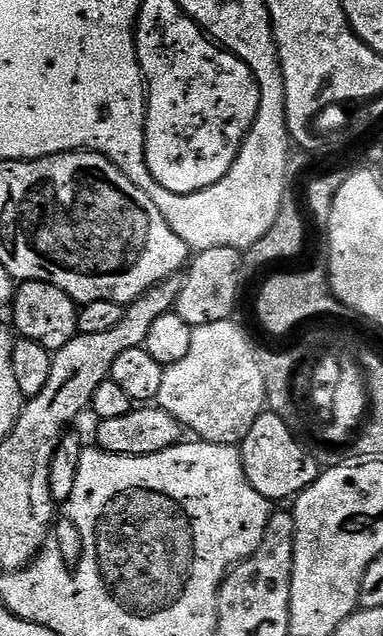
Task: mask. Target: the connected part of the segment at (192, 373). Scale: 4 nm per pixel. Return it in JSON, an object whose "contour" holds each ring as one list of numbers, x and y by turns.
{"contour":[[230,319,194,328,191,351,179,363,165,366,156,404,194,438,220,445,240,446,255,419,266,412,264,375,253,341]]}

